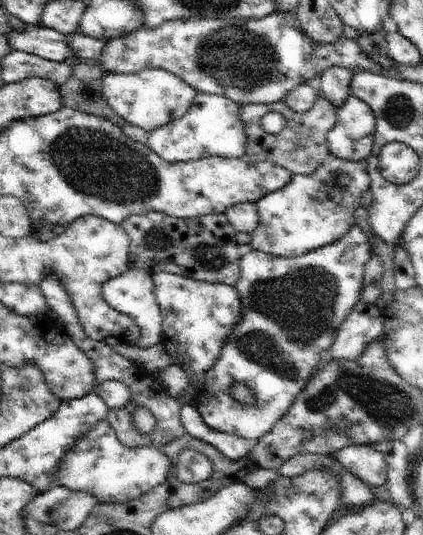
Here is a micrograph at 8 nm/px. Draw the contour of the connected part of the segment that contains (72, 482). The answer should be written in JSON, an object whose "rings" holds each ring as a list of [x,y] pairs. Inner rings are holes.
{"rings":[[[106,421],[97,422],[87,436],[83,436],[61,458],[55,484],[73,492],[89,492],[99,504],[125,504],[159,486],[172,472],[174,458],[153,447],[127,448],[117,440],[116,432]]]}

